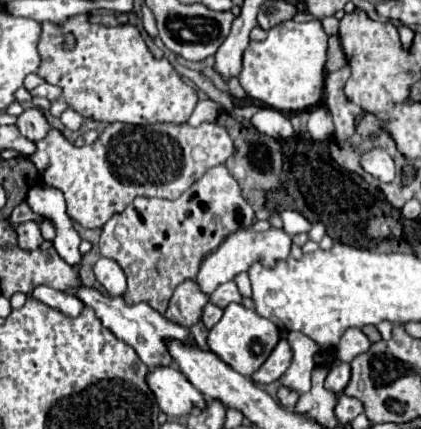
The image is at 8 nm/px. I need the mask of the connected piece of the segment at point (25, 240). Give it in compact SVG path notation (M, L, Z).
M33 221L17 225L15 233L17 233L17 243L19 243L19 247L23 247L25 251L33 251L33 249L37 249L37 247L43 243L43 237L41 237L41 233L39 233L39 225L33 223Z

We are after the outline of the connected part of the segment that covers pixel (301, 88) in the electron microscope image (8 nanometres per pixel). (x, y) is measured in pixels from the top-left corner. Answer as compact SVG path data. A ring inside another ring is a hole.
M319 19L309 23L279 23L277 27L269 29L265 41L251 41L245 49L239 83L251 99L261 101L271 109L285 113L305 111L321 101L325 53L327 33L323 31Z

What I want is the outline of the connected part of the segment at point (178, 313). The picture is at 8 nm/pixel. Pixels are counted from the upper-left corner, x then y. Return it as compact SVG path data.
M185 281L175 289L165 315L173 323L179 323L183 327L193 327L201 319L205 305L207 305L207 295L199 291L195 281Z

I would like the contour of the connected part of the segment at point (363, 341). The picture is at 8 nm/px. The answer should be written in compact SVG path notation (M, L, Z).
M347 329L339 343L339 359L345 363L351 363L351 359L355 359L357 355L367 353L369 347L371 347L371 343L363 335L361 329Z

